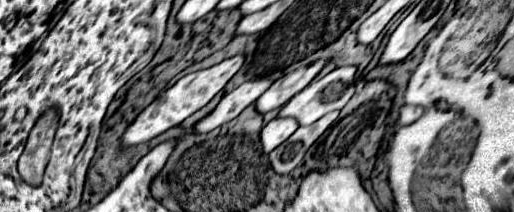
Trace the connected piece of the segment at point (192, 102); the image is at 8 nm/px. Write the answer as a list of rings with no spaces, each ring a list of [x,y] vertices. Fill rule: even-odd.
[[[237,54],[237,56],[227,58],[227,60],[215,64],[215,66],[211,66],[211,68],[207,68],[207,70],[199,70],[199,72],[187,74],[187,76],[183,76],[181,80],[177,80],[171,88],[163,90],[161,96],[159,96],[155,102],[151,102],[151,104],[137,116],[137,120],[127,128],[127,132],[125,132],[125,136],[123,136],[123,146],[137,146],[137,144],[141,144],[141,142],[147,142],[147,140],[159,136],[161,132],[165,132],[165,130],[169,130],[169,128],[181,124],[187,116],[191,116],[193,112],[197,112],[199,108],[203,108],[217,92],[221,92],[223,86],[239,72],[241,66],[243,66],[243,56]]]

